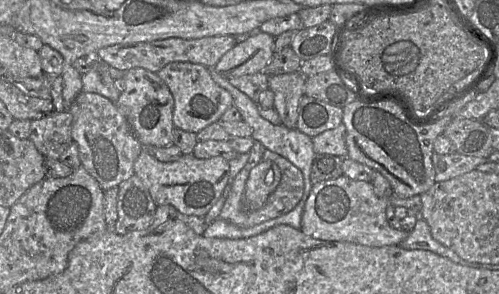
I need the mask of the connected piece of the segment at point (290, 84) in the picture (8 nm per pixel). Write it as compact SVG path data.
M299 71L268 77L268 89L274 95L273 108L279 114L281 124L289 129L297 126L299 101L304 95L305 79Z

